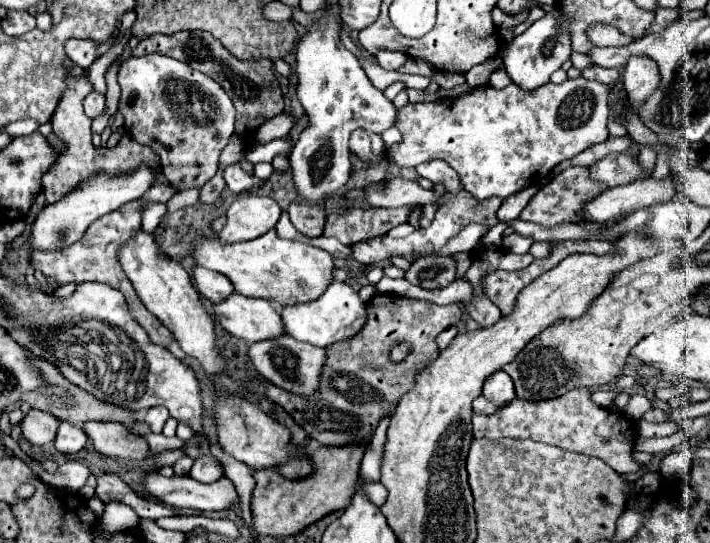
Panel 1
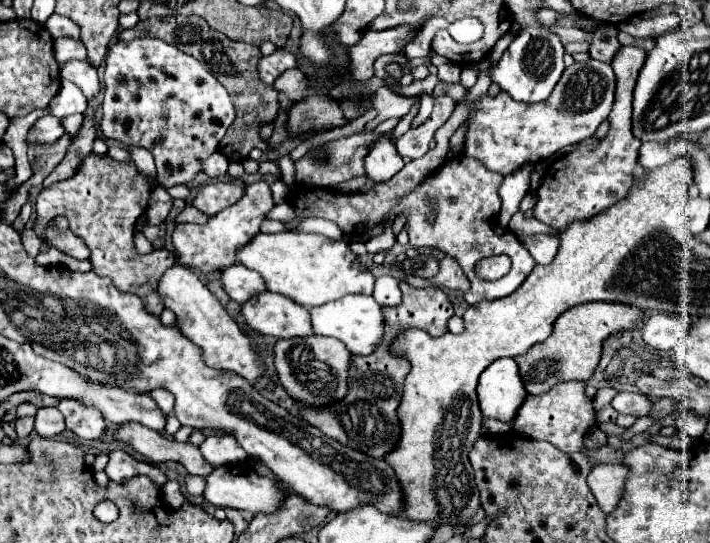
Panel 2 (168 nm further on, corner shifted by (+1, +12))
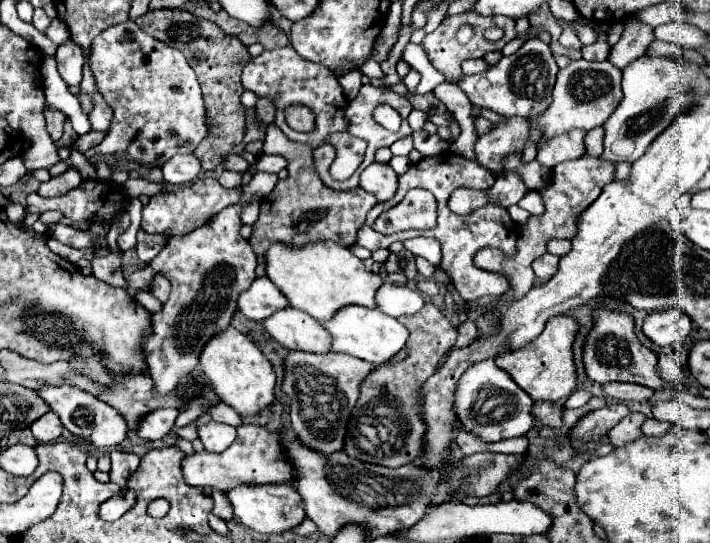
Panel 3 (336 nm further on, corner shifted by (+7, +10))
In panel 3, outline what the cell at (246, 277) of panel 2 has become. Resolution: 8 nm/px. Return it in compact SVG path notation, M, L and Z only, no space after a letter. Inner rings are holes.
M259 276L251 282L247 290L239 294L239 310L249 318L261 322L267 314L273 314L279 308L285 308L287 298L273 286L273 282L265 276Z

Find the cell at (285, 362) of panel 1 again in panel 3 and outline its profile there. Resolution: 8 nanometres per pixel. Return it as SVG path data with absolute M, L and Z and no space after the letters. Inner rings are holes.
M291 350L287 354L283 362L281 390L291 398L293 430L301 442L305 442L305 446L323 454L343 450L347 420L359 398L359 384L373 368L373 364L341 352L311 354Z

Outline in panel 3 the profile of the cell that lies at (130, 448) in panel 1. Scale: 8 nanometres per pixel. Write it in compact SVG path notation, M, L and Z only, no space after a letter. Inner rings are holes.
M255 424L239 426L233 446L229 446L225 452L189 454L183 458L181 468L187 484L197 488L211 486L221 492L237 484L283 484L283 482L289 482L289 478L293 476L293 470L289 470L289 462L281 458L281 446L277 446L277 434Z

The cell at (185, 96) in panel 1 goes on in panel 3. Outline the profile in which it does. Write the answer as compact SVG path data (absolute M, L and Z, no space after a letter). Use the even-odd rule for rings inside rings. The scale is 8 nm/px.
M133 20L109 26L105 32L101 32L93 40L91 70L95 74L95 82L105 102L113 110L113 120L103 142L85 152L87 158L105 156L105 154L121 154L129 162L137 162L147 168L161 168L175 154L193 154L197 146L209 136L207 106L205 106L197 76L187 64L185 56L179 50L167 46L165 42L159 42L153 36L145 34L139 26L135 26Z

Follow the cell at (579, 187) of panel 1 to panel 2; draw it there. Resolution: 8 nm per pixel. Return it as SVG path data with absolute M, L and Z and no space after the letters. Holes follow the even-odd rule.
M623 46L611 66L617 76L617 92L615 92L615 106L609 114L611 128L607 136L593 148L579 146L571 154L555 160L543 178L541 188L537 190L539 202L533 208L533 216L557 230L565 230L575 220L587 220L595 214L607 210L615 202L627 196L627 190L633 180L633 170L637 166L637 156L641 148L641 140L637 140L631 132L631 100L633 88L639 76L639 70L647 58L647 52L637 46Z

